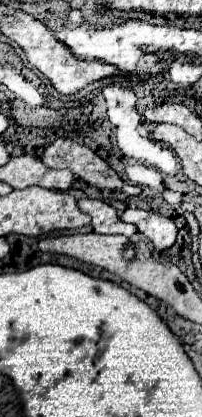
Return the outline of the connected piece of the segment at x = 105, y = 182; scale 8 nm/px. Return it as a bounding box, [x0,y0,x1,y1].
[42,139,140,195]

